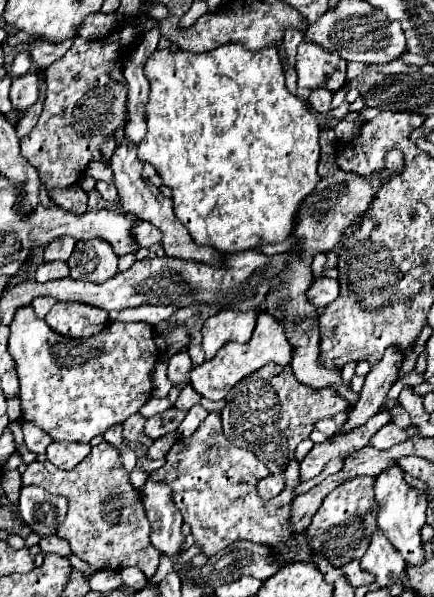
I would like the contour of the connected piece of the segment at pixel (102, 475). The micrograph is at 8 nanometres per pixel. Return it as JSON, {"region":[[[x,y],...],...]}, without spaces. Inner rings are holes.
{"region":[[[103,441],[93,451],[71,471],[61,471],[49,461],[35,461],[27,465],[27,471],[23,473],[23,485],[41,485],[45,491],[53,495],[63,495],[69,501],[69,511],[67,511],[65,520],[57,528],[57,536],[65,541],[69,541],[71,551],[89,563],[91,571],[85,573],[85,579],[89,581],[93,573],[109,569],[109,571],[119,571],[125,567],[139,567],[147,579],[151,579],[161,563],[161,553],[149,543],[149,521],[145,515],[145,507],[141,503],[141,491],[135,489],[129,481],[129,473],[125,471],[121,463],[121,453],[115,445]]]}

